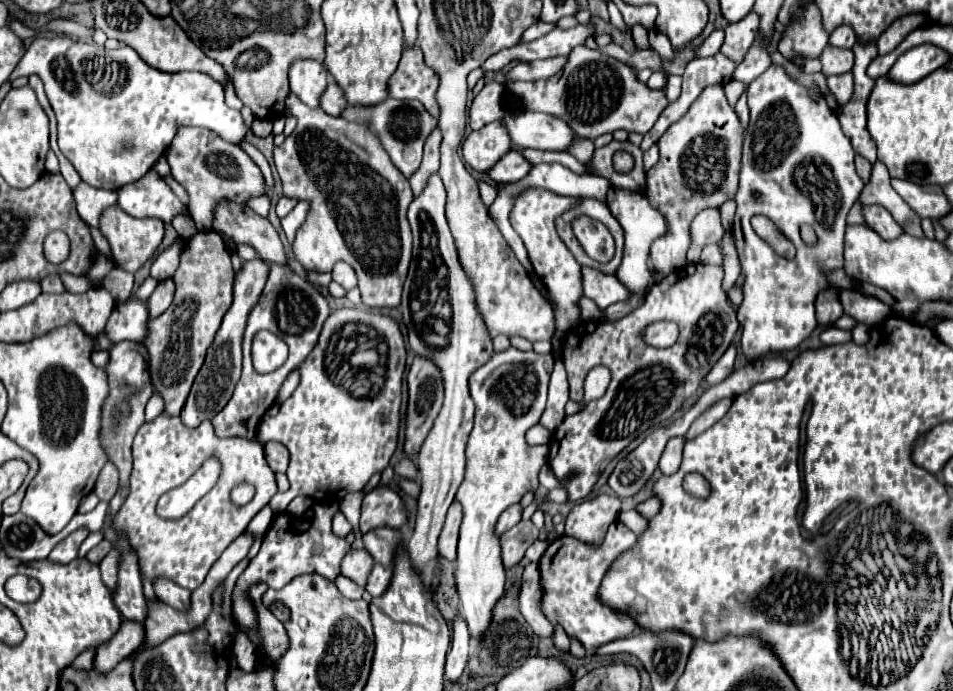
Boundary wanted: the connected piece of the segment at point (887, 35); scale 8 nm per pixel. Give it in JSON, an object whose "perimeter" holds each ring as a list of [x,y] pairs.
{"perimeter":[[[903,16],[901,20],[897,20],[887,32],[883,32],[879,36],[879,40],[877,40],[879,54],[891,52],[911,30],[919,28],[921,24],[925,24],[925,16]]]}

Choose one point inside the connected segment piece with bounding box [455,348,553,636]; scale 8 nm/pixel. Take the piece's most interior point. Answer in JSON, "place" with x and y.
{"place":[510,391]}

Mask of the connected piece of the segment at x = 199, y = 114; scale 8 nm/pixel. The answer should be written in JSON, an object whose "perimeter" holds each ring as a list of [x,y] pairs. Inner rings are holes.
{"perimeter":[[[67,36],[35,38],[21,62],[15,66],[9,80],[31,74],[37,74],[45,84],[47,98],[57,116],[59,148],[63,156],[75,166],[81,180],[93,188],[119,190],[121,186],[137,182],[141,176],[145,176],[145,172],[153,168],[157,158],[171,144],[177,132],[177,124],[209,128],[217,132],[223,140],[233,144],[237,144],[247,134],[247,126],[241,118],[241,112],[231,110],[225,104],[223,88],[219,82],[211,80],[207,74],[201,72],[159,72],[145,64],[139,54],[129,46],[105,50],[97,44],[79,44],[77,40],[71,40]]]}

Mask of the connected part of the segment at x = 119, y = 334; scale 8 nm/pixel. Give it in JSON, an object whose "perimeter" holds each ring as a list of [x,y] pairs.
{"perimeter":[[[119,302],[105,326],[105,334],[111,338],[111,342],[143,340],[147,334],[147,322],[149,316],[143,302]]]}

